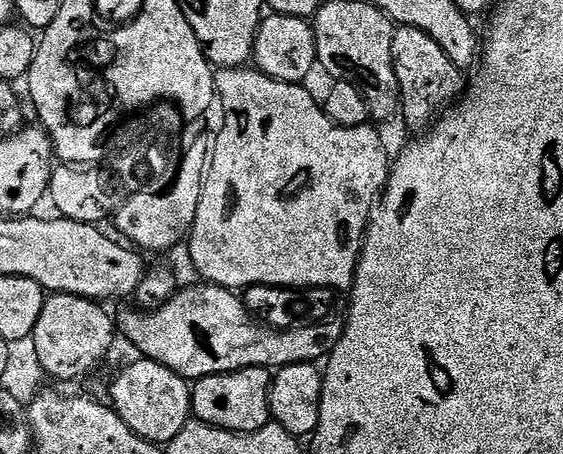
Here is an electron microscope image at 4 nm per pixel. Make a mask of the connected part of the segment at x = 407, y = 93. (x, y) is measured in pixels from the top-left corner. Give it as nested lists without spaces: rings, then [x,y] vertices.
[[[402,26],[396,27],[395,37],[393,38],[393,66],[397,70],[397,82],[399,83],[399,94],[401,97],[401,117],[411,128],[423,128],[419,130],[427,130],[432,127],[433,121],[442,113],[444,110],[452,107],[462,97],[465,91],[465,80],[463,84],[463,76],[461,73],[460,65],[453,62],[453,58],[449,58],[449,54],[445,54],[445,50],[437,42],[433,42],[433,38],[429,38],[427,32],[422,32],[416,28],[404,28]]]

